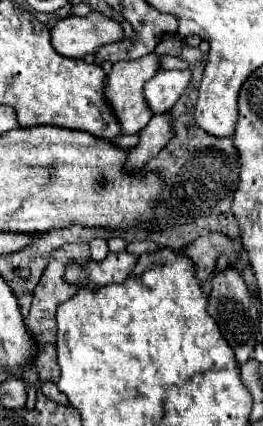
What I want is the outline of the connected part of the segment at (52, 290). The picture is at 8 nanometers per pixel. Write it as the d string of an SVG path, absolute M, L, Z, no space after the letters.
M67 243L67 245L59 247L59 249L55 249L49 255L49 263L47 263L47 269L43 271L43 277L41 277L39 285L35 287L31 311L29 311L28 316L25 318L25 323L27 323L29 331L33 333L33 337L37 341L41 341L41 347L45 347L45 369L59 369L59 365L57 365L57 325L55 325L57 305L67 301L69 297L73 297L77 293L77 289L81 287L81 285L65 283L63 281L63 269L65 269L69 259L87 261L89 257L91 257L91 253L89 253L89 245L87 243Z

